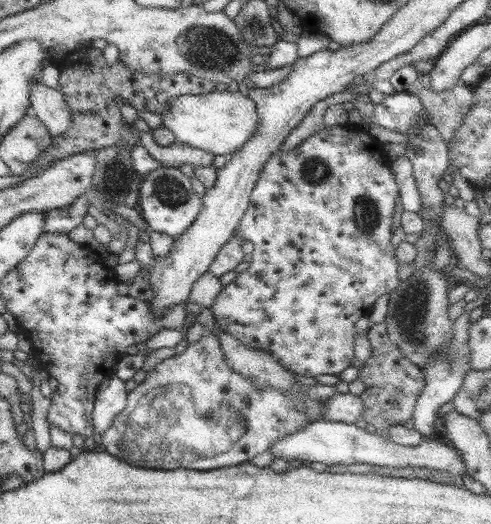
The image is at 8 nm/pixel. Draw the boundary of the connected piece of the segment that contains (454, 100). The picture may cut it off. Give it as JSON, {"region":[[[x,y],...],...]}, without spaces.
{"region":[[[421,74],[413,84],[408,85],[406,92],[417,97],[423,105],[423,113],[428,122],[438,129],[442,138],[451,143],[451,135],[461,125],[465,113],[471,107],[471,87],[473,84],[457,82],[451,90],[433,93],[421,86]]]}

